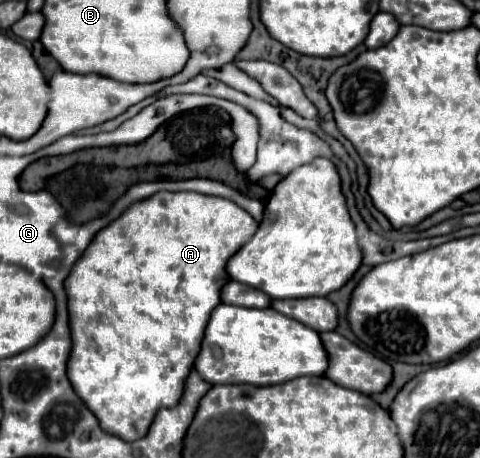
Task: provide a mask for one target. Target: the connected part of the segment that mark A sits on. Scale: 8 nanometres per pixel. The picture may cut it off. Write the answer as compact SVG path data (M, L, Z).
M156 192L146 200L134 202L130 208L126 208L126 212L120 218L110 222L106 228L102 228L92 238L92 242L82 252L82 256L76 260L76 264L72 266L72 272L64 280L64 288L66 288L66 296L68 296L70 336L72 336L72 348L70 348L70 356L68 356L66 374L68 374L68 380L74 388L74 392L82 398L86 408L98 418L100 428L104 432L114 434L126 442L134 442L148 432L148 426L158 408L170 408L178 402L178 398L182 394L184 378L196 358L210 312L214 310L214 306L220 304L220 286L224 286L228 282L228 274L224 270L226 262L250 238L250 234L254 234L256 228L258 228L258 222L244 208L240 208L236 202L232 202L228 198L206 196L206 194L198 194L198 192Z

